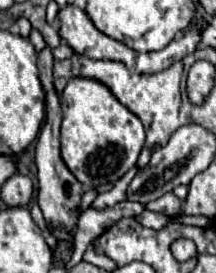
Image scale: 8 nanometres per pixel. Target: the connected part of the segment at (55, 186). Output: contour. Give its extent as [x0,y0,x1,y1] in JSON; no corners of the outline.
[35,47,83,243]

